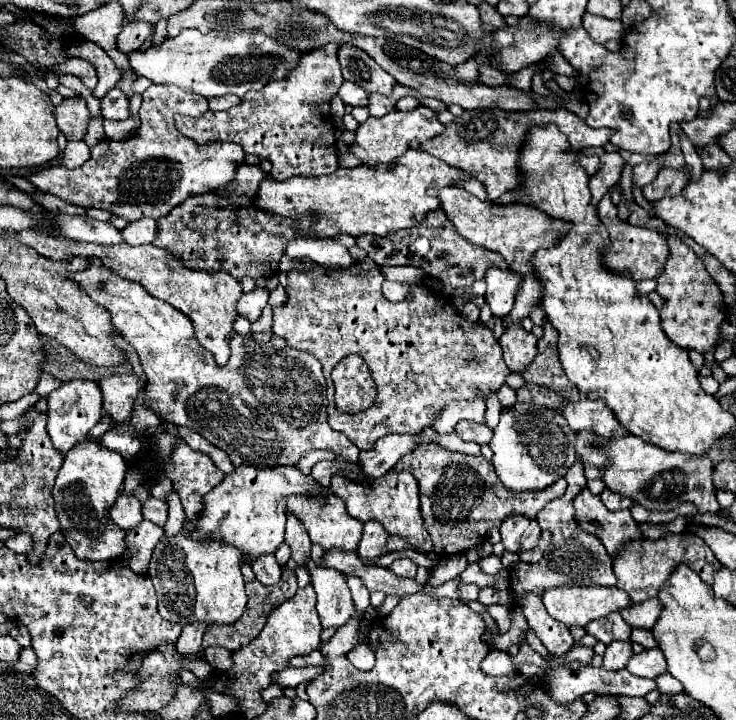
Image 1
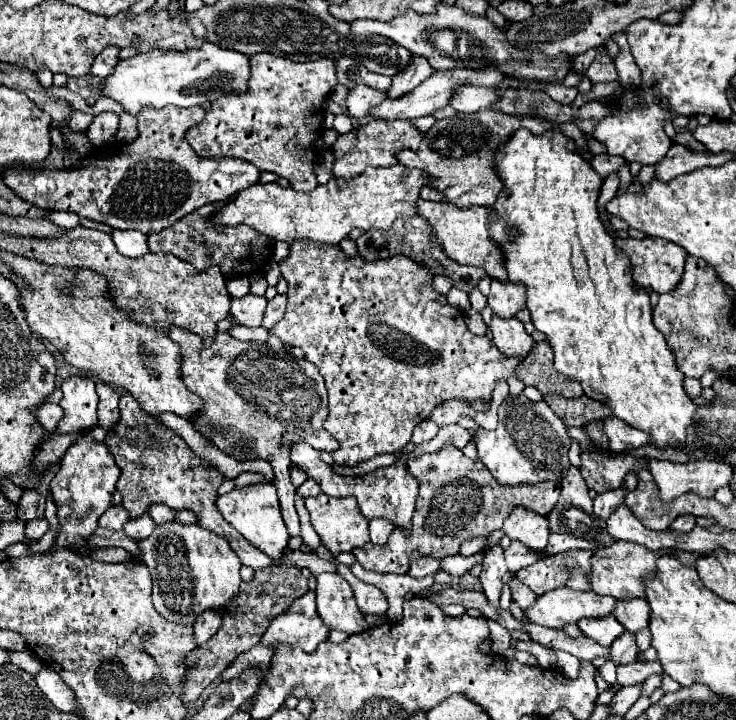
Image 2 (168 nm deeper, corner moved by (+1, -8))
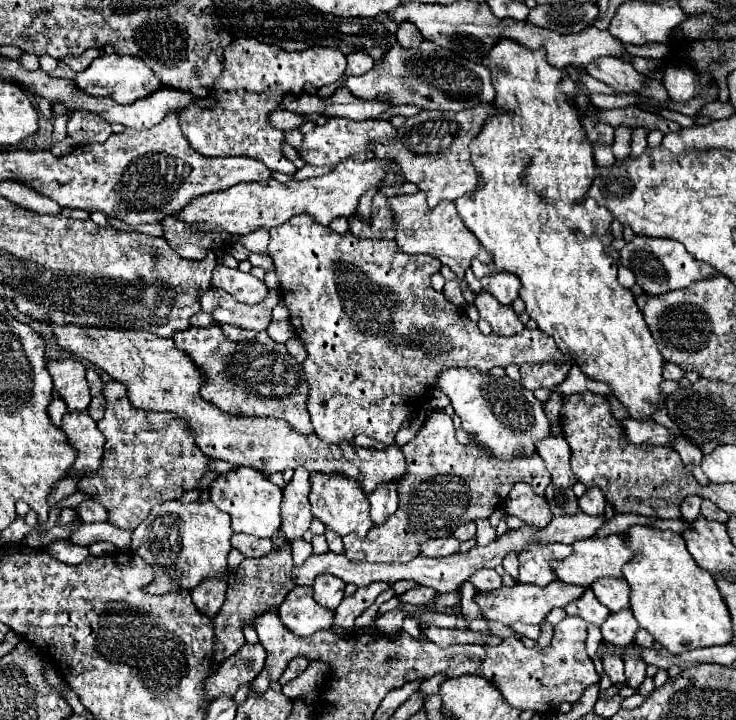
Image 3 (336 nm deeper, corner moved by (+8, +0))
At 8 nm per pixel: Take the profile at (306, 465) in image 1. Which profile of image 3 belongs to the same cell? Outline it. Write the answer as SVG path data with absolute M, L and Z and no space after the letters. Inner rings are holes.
M301 214L301 216L295 216L291 220L287 220L285 224L277 226L277 228L271 228L271 240L269 240L269 256L273 258L275 262L275 270L277 270L277 278L279 278L279 288L283 292L283 302L289 310L289 322L291 326L295 328L295 336L303 342L305 350L307 350L307 358L303 362L303 370L305 370L305 376L307 376L307 382L309 382L309 398L307 398L307 410L311 414L311 422L315 426L315 434L319 438L323 438L327 444L341 444L341 442L351 442L357 434L365 434L369 438L375 438L383 444L393 444L395 440L395 434L399 432L399 428L403 426L405 420L409 420L413 416L415 410L419 410L423 406L423 402L427 400L429 392L433 390L437 378L441 376L441 372L445 372L447 368L477 368L479 372L487 372L489 368L493 366L509 366L509 364L523 364L523 362L529 362L529 364L537 364L537 362L567 362L569 358L561 356L561 352L557 350L553 338L541 334L541 330L523 330L521 334L517 336L509 336L509 338L503 338L503 336L497 336L497 334L481 334L481 330L477 328L475 322L471 322L467 318L467 314L463 312L463 308L451 304L441 292L433 290L431 286L431 276L435 272L439 272L441 268L441 262L439 260L433 260L433 256L425 256L425 254L407 254L407 252L401 252L397 248L397 244L393 244L393 240L361 240L361 238L355 238L351 232L347 234L335 234L329 226L321 226L317 222L313 222L309 216Z

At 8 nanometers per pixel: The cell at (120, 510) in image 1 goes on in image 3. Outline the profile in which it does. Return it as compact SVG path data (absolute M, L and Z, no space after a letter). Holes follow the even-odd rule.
M87 500L87 502L81 502L79 508L77 508L77 514L83 522L105 522L107 520L107 512L105 512L105 506L103 504L97 504L97 500Z

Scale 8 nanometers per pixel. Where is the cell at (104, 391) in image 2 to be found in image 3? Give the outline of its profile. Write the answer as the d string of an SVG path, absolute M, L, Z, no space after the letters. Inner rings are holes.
M87 370L87 380L91 388L91 404L87 408L89 416L93 420L101 420L105 412L105 396L103 396L103 382L95 370Z

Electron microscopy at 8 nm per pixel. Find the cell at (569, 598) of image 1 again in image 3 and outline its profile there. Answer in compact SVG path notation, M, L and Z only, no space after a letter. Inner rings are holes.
M553 580L551 584L547 584L545 588L541 586L527 586L517 582L513 588L499 588L493 592L485 592L485 594L477 594L475 602L479 604L483 616L491 618L491 620L499 620L505 626L511 626L513 622L523 622L523 624L543 624L545 616L553 610L553 608L565 608L569 602L577 600L581 594L585 592L583 586L575 586L575 584L565 584L561 580Z

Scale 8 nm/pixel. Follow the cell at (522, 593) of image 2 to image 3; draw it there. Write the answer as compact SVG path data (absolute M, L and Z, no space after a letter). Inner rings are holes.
M517 554L507 556L507 558L503 560L503 568L505 568L505 572L507 572L513 580L517 580L517 576L519 576L519 562L517 562Z

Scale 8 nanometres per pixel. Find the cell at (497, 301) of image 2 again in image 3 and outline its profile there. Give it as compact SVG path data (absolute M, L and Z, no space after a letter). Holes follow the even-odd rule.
M501 272L495 276L485 276L485 278L481 278L481 284L483 284L483 290L489 292L491 296L495 296L501 304L513 304L513 300L519 296L519 288L521 288L519 278L513 274L507 274L507 272Z

